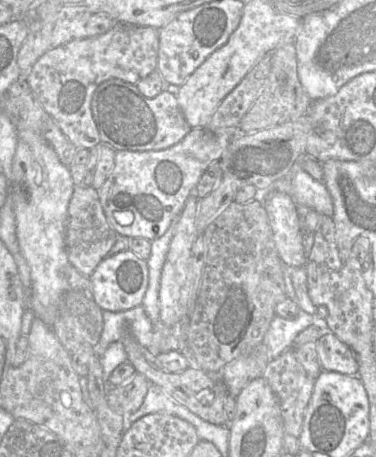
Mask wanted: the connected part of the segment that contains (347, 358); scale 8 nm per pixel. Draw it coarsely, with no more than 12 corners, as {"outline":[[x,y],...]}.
{"outline":[[334,333],[316,344],[322,371],[358,376],[356,355]]}

